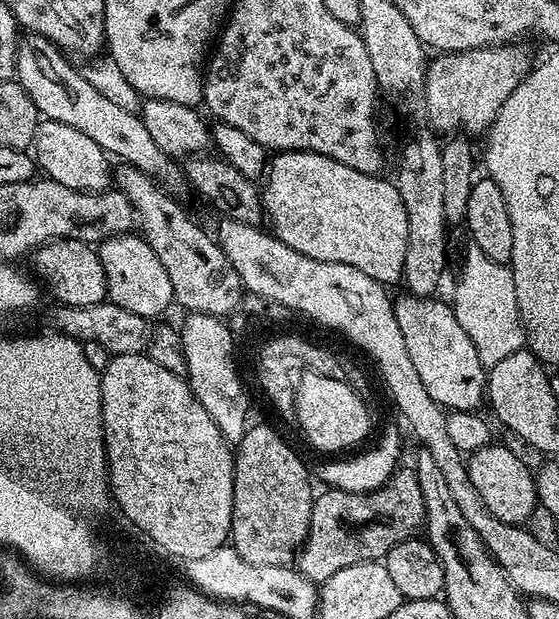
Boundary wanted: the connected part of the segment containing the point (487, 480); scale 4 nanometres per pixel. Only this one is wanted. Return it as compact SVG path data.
M491 443L482 449L477 449L475 453L469 454L468 475L472 479L472 487L476 487L476 491L480 491L480 499L484 499L484 503L488 503L488 511L492 511L492 515L496 515L496 519L500 519L504 523L525 526L526 520L533 515L534 509L539 508L538 489L534 485L535 474L532 469L530 473L529 467L512 450L505 449L502 445Z

